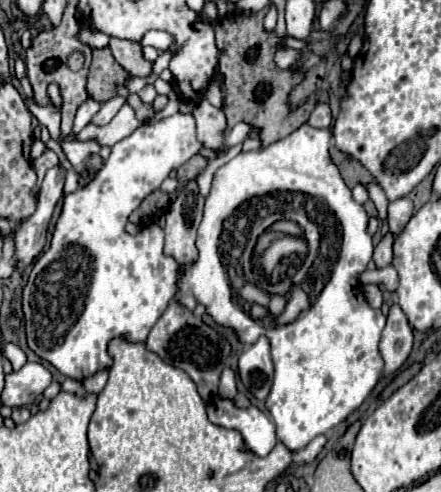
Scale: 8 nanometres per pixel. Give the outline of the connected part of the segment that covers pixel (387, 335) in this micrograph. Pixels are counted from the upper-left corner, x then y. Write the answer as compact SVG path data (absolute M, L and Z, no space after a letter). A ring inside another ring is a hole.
M393 307L387 317L387 325L381 335L381 355L385 359L385 375L397 371L403 361L409 357L413 347L413 331L409 327L407 317L399 307Z

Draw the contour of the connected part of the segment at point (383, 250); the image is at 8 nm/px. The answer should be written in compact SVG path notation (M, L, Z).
M391 231L387 235L383 235L383 239L377 243L375 253L373 253L373 261L377 263L377 267L385 267L391 263L391 255L393 255L393 235Z

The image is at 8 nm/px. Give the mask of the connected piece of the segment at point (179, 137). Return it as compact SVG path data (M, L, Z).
M175 113L161 121L147 121L125 141L119 141L111 147L109 159L85 187L65 195L51 245L35 261L21 293L29 349L41 359L49 361L63 375L83 381L101 369L109 369L113 365L113 357L107 350L109 341L123 335L131 343L143 343L169 301L175 299L179 265L173 257L163 253L164 230L151 224L137 235L129 235L125 231L125 223L139 203L151 191L159 189L163 179L169 177L171 169L181 167L185 161L197 155L199 149L201 143L195 135L193 115Z

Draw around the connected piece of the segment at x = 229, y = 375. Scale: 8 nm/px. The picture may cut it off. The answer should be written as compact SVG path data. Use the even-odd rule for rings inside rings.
M225 367L225 371L221 373L221 383L219 383L219 395L233 399L237 395L237 383L235 383L235 373L231 371L231 367Z

